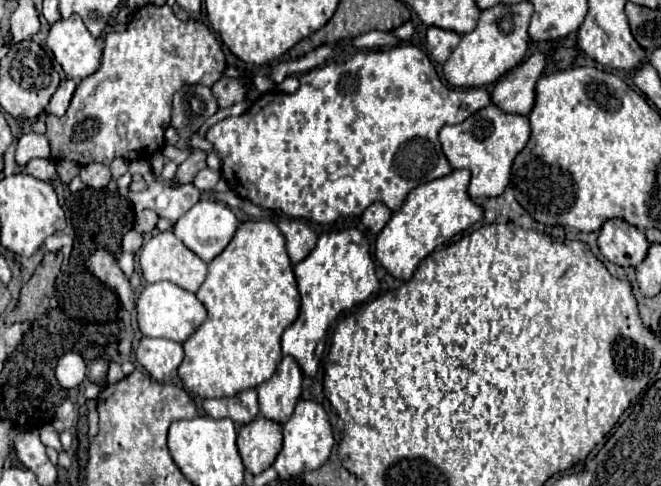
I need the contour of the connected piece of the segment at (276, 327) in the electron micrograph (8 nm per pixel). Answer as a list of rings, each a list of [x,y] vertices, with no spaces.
[[[244,220],[238,224],[230,244],[208,264],[208,276],[200,290],[198,300],[206,306],[208,318],[204,324],[184,342],[184,360],[178,374],[192,394],[200,398],[226,398],[242,390],[256,388],[276,372],[282,360],[280,336],[300,312],[300,294],[292,270],[292,262],[286,252],[286,238],[272,220]]]

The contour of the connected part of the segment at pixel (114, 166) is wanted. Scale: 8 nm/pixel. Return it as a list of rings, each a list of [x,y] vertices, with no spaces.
[[[115,158],[110,164],[112,178],[118,179],[129,170],[129,162],[123,158]]]

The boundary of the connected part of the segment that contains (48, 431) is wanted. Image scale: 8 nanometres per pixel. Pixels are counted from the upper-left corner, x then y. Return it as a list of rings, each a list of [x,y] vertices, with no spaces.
[[[47,424],[40,428],[40,438],[46,447],[52,447],[58,452],[63,450],[62,444],[59,439],[59,434],[56,432],[51,424]]]

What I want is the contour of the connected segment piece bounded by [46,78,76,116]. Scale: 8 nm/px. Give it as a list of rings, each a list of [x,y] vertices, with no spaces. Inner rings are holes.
[[[68,78],[68,80],[60,82],[60,86],[58,86],[58,90],[54,92],[54,96],[52,96],[52,100],[50,100],[46,112],[56,114],[56,116],[64,116],[66,110],[68,110],[68,106],[70,106],[70,100],[72,100],[72,96],[74,96],[74,90],[76,90],[76,82],[74,82],[74,80]]]

